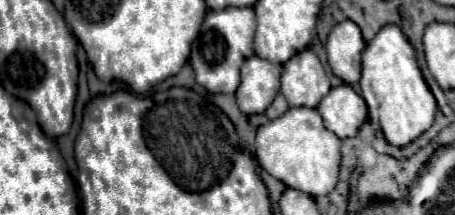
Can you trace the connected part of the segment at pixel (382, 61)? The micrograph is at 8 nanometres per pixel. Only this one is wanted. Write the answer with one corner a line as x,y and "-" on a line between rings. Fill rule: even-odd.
385,25
375,35
375,39
367,43
363,53
363,71
369,73
371,89
379,101
381,129
391,145
405,147
433,125
437,101
417,67
415,49
401,33
401,29
397,29
397,25

